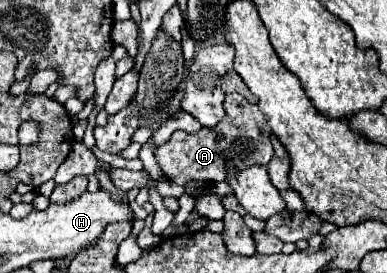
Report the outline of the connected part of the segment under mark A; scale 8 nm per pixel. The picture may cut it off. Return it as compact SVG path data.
M228 94L224 98L224 110L226 118L218 122L218 126L210 130L202 128L196 134L176 130L166 144L156 148L158 166L170 182L186 186L194 180L204 186L210 186L214 182L226 180L226 174L230 170L242 170L242 166L250 166L250 162L268 166L270 158L274 156L274 148L270 142L272 130L270 126L266 126L266 118L258 110L258 104L246 102L246 98L242 98L240 94Z

